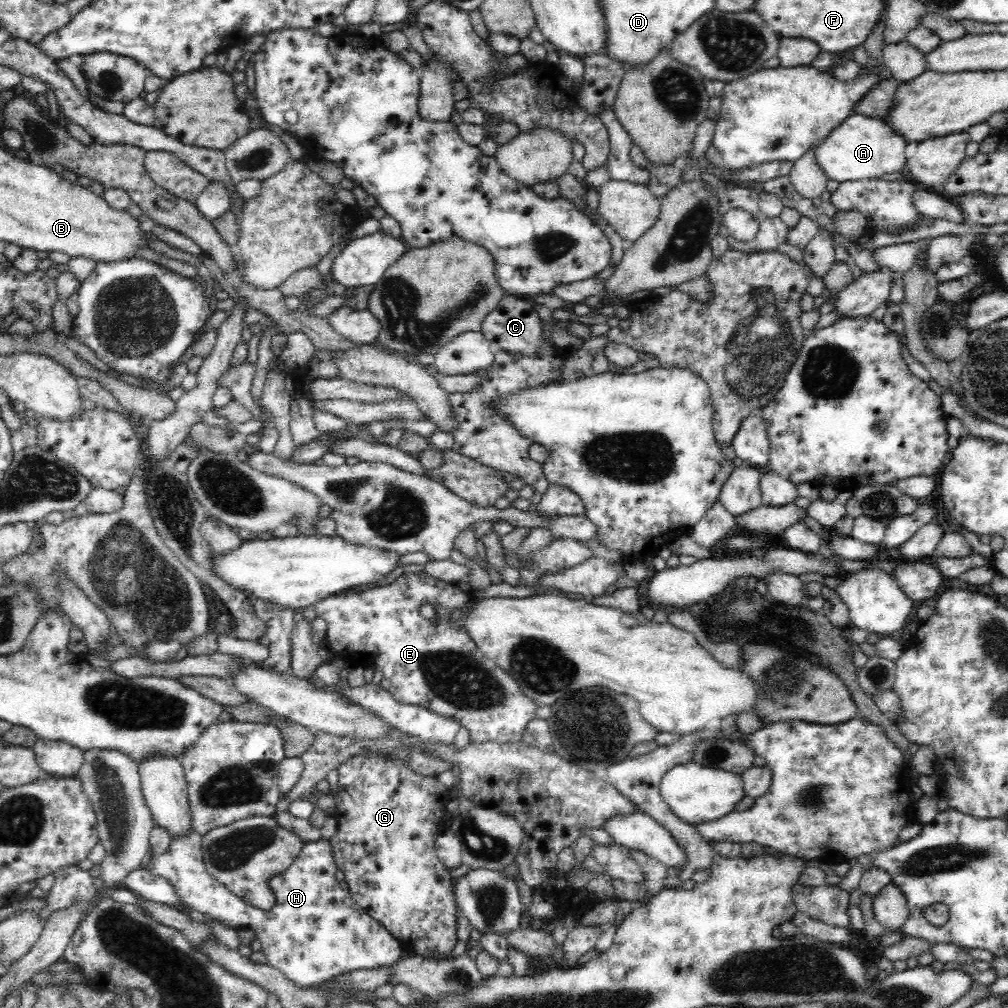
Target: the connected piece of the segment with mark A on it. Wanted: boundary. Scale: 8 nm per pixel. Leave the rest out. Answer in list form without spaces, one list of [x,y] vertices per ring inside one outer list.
[[[852,114],[816,148],[815,160],[829,180],[839,183],[880,179],[884,174],[902,172],[907,162],[904,157],[906,146],[904,138],[893,134],[883,119]]]

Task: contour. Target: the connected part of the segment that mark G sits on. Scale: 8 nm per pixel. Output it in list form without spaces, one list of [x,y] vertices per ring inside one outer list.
[[[354,755],[350,757],[344,764],[341,764],[337,768],[339,773],[339,788],[342,789],[342,794],[346,794],[342,798],[342,802],[345,804],[342,806],[344,810],[336,812],[338,829],[334,835],[329,839],[333,856],[336,860],[338,870],[342,870],[344,873],[344,879],[348,884],[348,890],[352,895],[352,900],[356,901],[356,904],[364,909],[370,917],[375,921],[378,921],[380,925],[384,926],[386,930],[398,941],[404,948],[404,952],[412,953],[414,955],[420,955],[426,959],[436,959],[435,954],[444,956],[442,959],[449,958],[452,950],[458,942],[457,932],[457,916],[459,914],[457,904],[455,903],[455,894],[453,891],[453,878],[450,877],[450,873],[444,867],[444,864],[438,859],[435,854],[434,846],[436,836],[442,834],[447,828],[445,827],[442,814],[446,809],[446,805],[450,800],[454,798],[451,791],[438,782],[436,776],[422,776],[418,773],[414,773],[410,767],[402,765],[402,763],[394,763],[394,761],[388,761],[382,759],[382,757],[366,757],[364,755]]]

